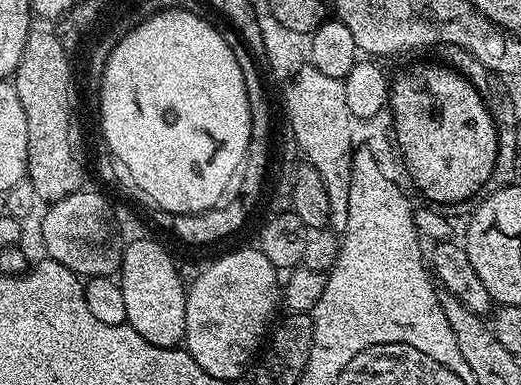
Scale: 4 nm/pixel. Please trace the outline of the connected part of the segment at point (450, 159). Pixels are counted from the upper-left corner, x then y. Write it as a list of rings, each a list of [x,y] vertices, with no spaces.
[[[413,63],[410,67],[405,67],[397,75],[397,80],[393,79],[391,90],[388,92],[387,111],[393,114],[393,123],[391,122],[391,131],[395,136],[395,147],[405,158],[405,167],[409,170],[409,175],[413,178],[413,183],[426,195],[428,202],[433,205],[441,205],[437,203],[461,203],[464,199],[469,199],[485,182],[489,183],[493,178],[493,166],[496,161],[497,151],[497,129],[493,123],[492,115],[488,111],[487,105],[481,99],[479,93],[475,89],[475,85],[471,81],[464,78],[459,72],[453,70],[448,65],[437,63]]]

